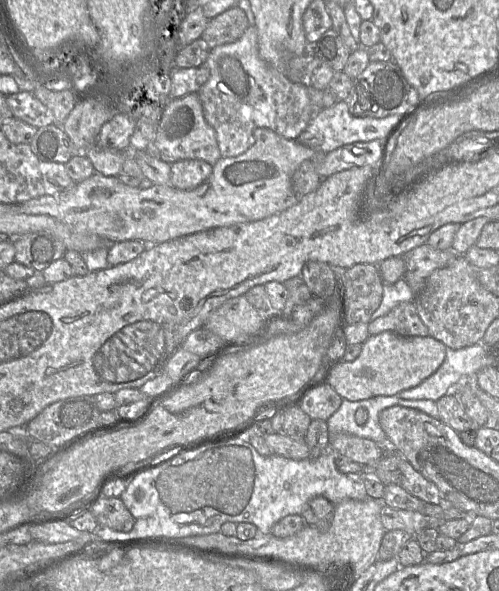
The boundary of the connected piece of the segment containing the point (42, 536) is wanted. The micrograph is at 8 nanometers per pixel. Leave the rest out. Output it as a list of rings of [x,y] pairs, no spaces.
[[[64,521],[34,525],[30,527],[30,532],[33,541],[52,544],[76,541],[82,545],[86,545],[98,539],[94,533],[76,530],[68,522]]]

